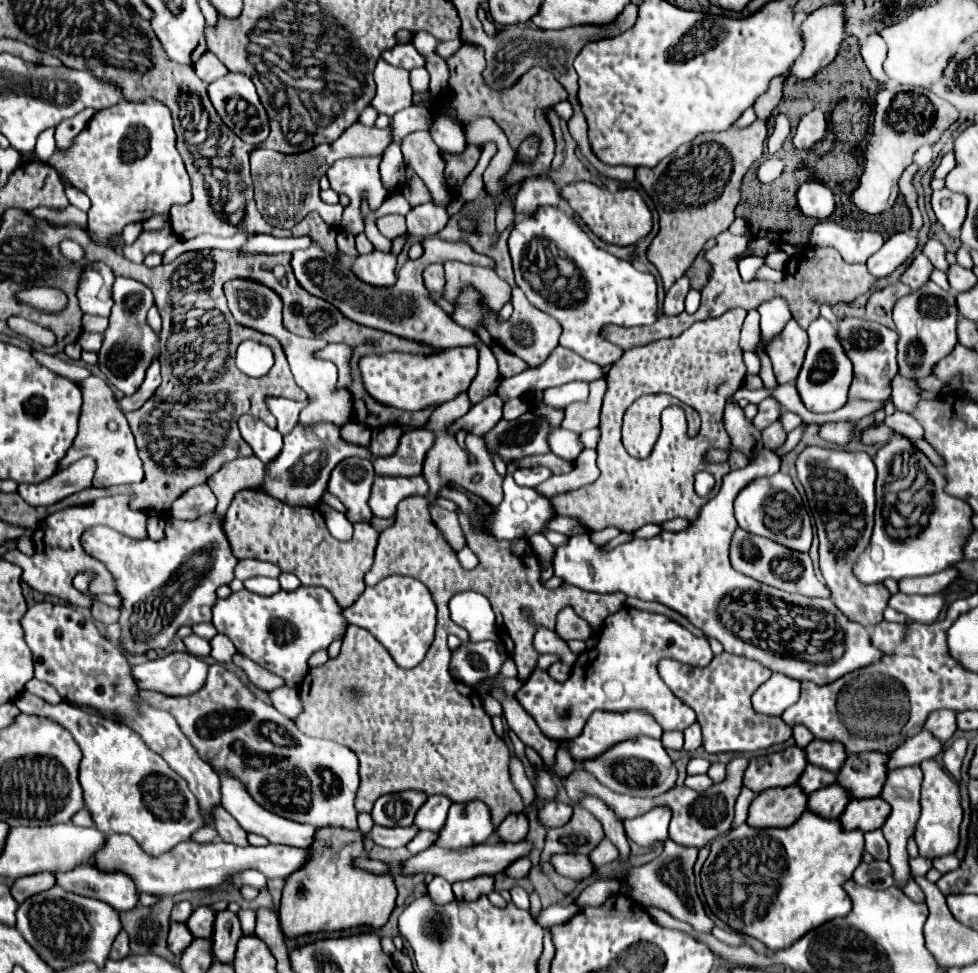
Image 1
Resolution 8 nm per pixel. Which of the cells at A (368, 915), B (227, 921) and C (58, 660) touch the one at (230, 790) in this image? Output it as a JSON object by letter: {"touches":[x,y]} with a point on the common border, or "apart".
{"A":{"touches":[313,837]},"B":"apart","C":{"touches":[219,789]}}

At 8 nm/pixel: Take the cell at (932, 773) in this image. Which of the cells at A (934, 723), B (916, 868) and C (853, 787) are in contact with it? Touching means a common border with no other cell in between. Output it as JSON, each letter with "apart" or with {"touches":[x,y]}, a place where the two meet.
{"A":"apart","B":{"touches":[925,857]},"C":"apart"}

